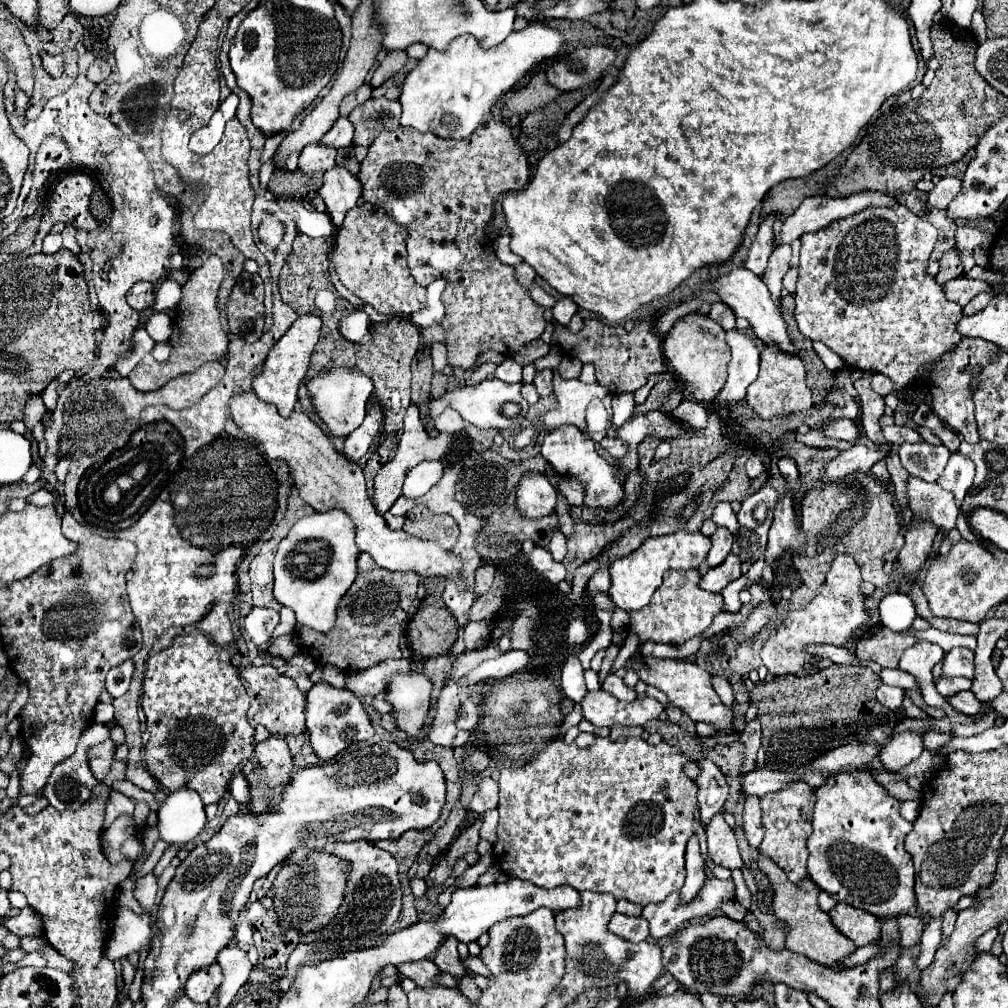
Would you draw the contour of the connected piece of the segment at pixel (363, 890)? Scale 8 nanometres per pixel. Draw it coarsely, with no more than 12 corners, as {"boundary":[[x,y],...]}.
{"boundary":[[337,842],[351,864],[343,904],[299,966],[371,946],[399,918],[397,860],[373,842]]}

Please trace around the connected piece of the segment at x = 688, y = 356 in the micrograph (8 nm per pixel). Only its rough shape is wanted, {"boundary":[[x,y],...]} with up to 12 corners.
{"boundary":[[677,320],[663,354],[685,396],[715,400],[731,358],[725,330]]}

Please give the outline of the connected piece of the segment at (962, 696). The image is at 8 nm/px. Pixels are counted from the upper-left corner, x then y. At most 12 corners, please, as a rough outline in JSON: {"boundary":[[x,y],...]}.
{"boundary":[[971,690],[947,698],[951,706],[967,716],[983,712]]}

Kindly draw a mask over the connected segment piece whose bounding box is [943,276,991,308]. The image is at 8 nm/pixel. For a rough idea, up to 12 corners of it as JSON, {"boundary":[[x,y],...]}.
{"boundary":[[959,276],[943,286],[945,298],[963,308],[977,294],[985,282]]}

